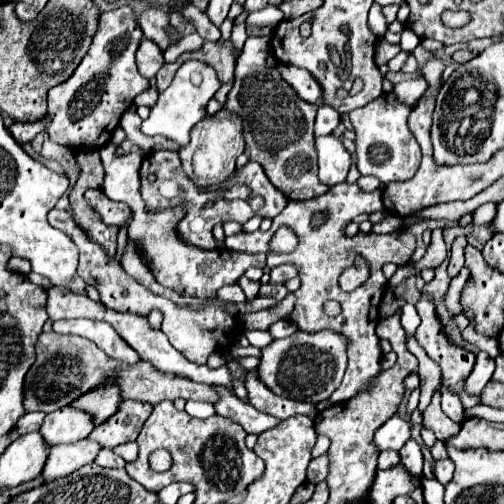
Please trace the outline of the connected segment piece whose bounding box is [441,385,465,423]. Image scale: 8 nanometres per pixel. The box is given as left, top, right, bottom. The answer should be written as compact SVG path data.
M441 385L441 395L443 395L443 399L441 399L443 413L445 413L449 419L453 419L453 421L461 423L461 421L465 419L465 413L463 413L463 407L461 407L459 397L457 397L457 395L453 395L449 389L445 389L443 385Z

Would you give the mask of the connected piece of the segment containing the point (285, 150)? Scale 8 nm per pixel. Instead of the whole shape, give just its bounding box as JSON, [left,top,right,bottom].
[223,35,329,199]

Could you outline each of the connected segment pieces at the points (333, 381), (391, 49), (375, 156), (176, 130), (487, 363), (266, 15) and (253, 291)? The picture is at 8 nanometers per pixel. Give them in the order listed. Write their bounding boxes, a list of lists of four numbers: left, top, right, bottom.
[[255,331,347,403],[375,38,401,65],[349,93,421,183],[141,61,221,147],[465,351,495,397],[246,6,284,27],[237,275,261,299]]

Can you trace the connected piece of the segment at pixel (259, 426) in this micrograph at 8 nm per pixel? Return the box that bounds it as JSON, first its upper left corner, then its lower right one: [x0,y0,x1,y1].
[213,385,279,435]

